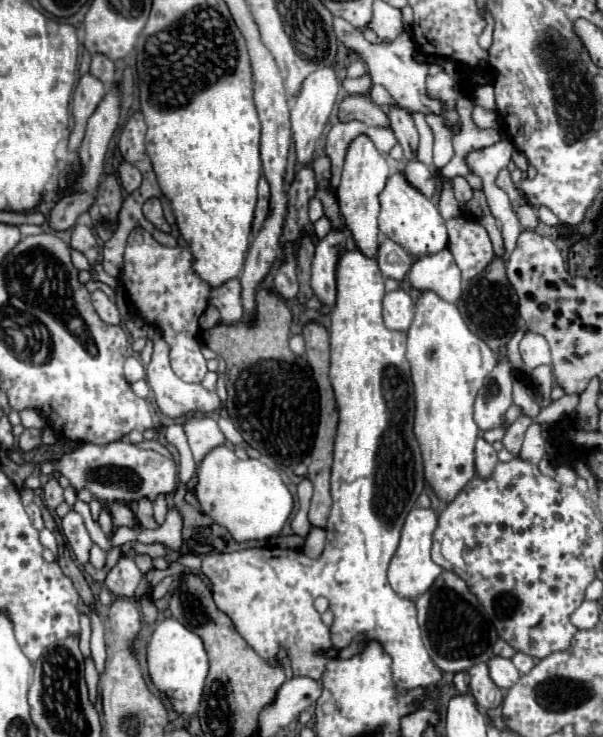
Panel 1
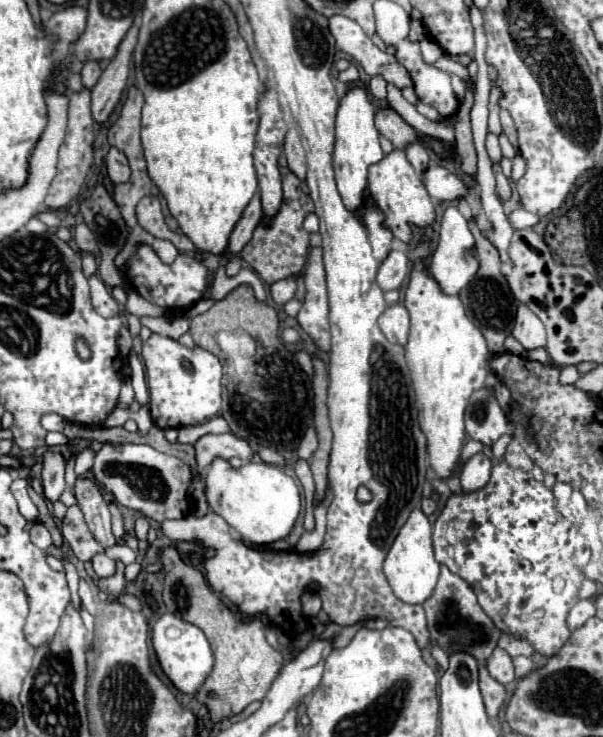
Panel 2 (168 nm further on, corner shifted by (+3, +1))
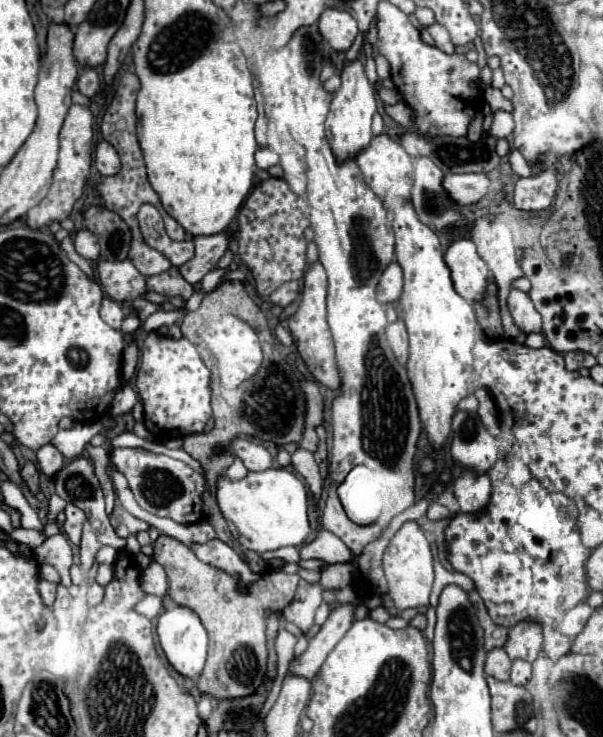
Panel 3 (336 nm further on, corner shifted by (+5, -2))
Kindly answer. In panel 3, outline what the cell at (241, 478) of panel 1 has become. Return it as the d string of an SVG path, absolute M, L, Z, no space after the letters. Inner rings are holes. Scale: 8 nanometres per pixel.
M269 468L265 472L249 472L243 480L229 480L227 476L221 476L217 482L217 502L219 508L227 520L227 526L231 534L247 548L257 554L269 552L269 550L279 550L283 546L301 546L305 544L311 526L307 518L307 486L299 476L285 468Z

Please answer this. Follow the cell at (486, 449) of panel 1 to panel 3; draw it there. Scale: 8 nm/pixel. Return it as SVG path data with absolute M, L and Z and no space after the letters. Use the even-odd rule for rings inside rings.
M469 470L463 472L453 484L453 494L461 506L463 514L479 512L489 504L491 482L489 476L469 476Z

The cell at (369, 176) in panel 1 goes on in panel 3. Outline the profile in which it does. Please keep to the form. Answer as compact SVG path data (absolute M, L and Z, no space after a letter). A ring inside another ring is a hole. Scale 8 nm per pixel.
M345 60L343 70L341 70L341 88L335 92L333 100L331 100L331 110L325 122L327 128L327 140L333 148L333 154L337 156L337 160L347 160L357 156L357 152L361 148L367 148L373 134L371 134L371 118L377 112L377 102L375 102L375 94L373 88L365 76L365 68L361 64L361 60Z

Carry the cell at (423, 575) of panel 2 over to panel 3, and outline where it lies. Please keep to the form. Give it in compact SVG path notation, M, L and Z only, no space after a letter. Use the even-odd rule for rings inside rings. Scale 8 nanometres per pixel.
M407 522L399 528L399 532L391 538L385 554L383 554L383 570L389 582L389 596L397 610L429 606L429 594L433 586L433 556L427 538L417 522Z

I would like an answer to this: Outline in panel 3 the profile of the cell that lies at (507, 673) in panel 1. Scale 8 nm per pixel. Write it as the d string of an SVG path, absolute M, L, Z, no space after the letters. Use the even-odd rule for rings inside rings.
M495 648L487 654L485 662L485 672L497 680L509 680L511 672L511 660L503 648Z

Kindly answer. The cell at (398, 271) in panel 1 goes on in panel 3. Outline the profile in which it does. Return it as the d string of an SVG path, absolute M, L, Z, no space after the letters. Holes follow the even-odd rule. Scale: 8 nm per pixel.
M397 262L389 264L379 280L377 286L377 300L381 304L389 304L389 302L397 302L401 296L401 288L403 288L403 270Z

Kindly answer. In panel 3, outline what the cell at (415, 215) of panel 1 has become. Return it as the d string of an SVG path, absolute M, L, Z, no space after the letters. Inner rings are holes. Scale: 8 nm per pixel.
M389 134L373 136L369 146L355 156L369 188L383 198L387 190L395 196L411 198L411 178L413 158L403 150L403 146Z

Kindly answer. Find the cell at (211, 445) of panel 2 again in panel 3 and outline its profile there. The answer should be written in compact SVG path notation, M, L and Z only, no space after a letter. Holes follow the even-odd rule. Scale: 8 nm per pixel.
M237 438L229 444L229 450L233 456L241 458L251 472L263 472L273 466L273 456L267 452L267 448L255 444L255 442Z

